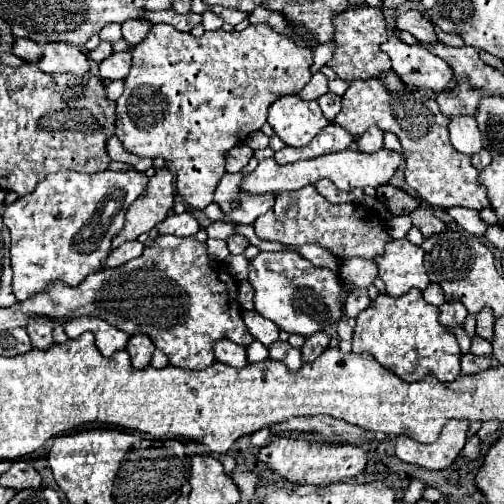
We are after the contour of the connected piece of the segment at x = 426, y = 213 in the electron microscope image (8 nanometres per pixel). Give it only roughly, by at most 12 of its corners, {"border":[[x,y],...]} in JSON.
{"border":[[415,209],[413,225],[423,237],[441,233],[445,223],[433,211]]}

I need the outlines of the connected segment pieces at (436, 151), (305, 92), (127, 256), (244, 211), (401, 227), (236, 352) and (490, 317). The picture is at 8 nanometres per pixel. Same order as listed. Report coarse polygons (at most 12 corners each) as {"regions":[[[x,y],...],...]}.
{"regions":[[[353,81],[333,123],[395,133],[405,179],[441,209],[490,207],[421,91]],[[321,71],[299,91],[299,97],[319,99],[327,93],[327,77]],[[127,241],[107,257],[103,267],[119,267],[139,257],[145,245]],[[225,173],[213,193],[229,221],[251,225],[275,195],[243,193],[243,173]],[[393,217],[389,235],[393,239],[405,237],[411,229],[409,217]],[[231,339],[215,341],[217,361],[247,365],[245,347]],[[489,307],[477,315],[477,333],[493,337],[495,315]]]}

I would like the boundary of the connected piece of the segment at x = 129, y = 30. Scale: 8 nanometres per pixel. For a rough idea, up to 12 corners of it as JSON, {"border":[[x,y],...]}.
{"border":[[145,19],[125,21],[123,39],[129,45],[147,35],[151,23]]}

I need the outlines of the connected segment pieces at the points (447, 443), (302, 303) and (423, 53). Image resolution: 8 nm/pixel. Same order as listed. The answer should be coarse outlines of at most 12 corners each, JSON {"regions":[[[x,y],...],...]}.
{"regions":[[[467,419],[447,421],[439,439],[423,445],[399,435],[405,463],[445,469],[463,449]],[[297,251],[249,261],[255,311],[309,337],[341,319],[339,275]],[[423,43],[381,49],[409,87],[453,89],[453,69]]]}

